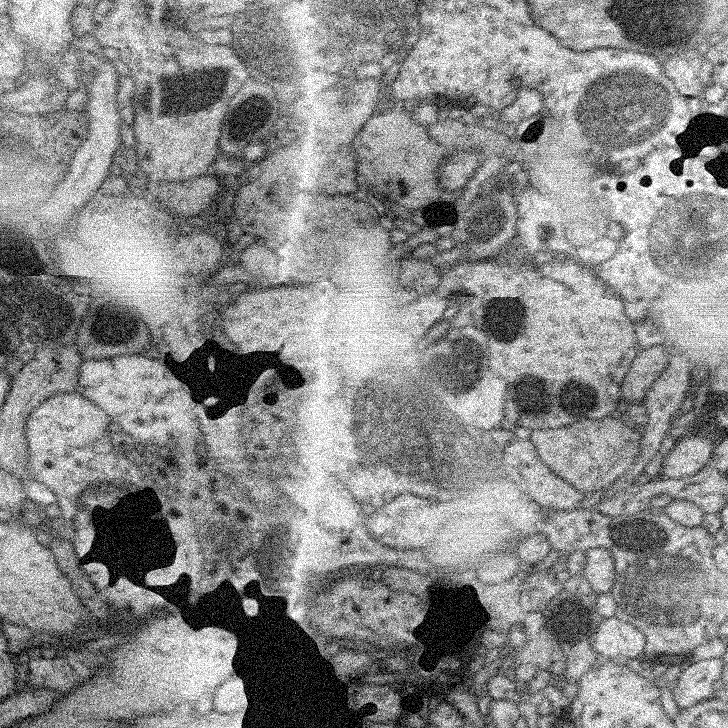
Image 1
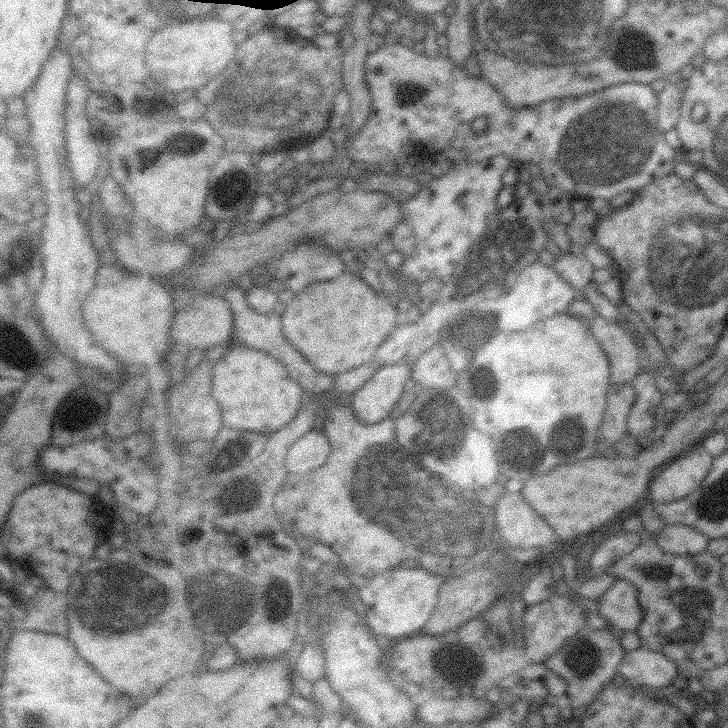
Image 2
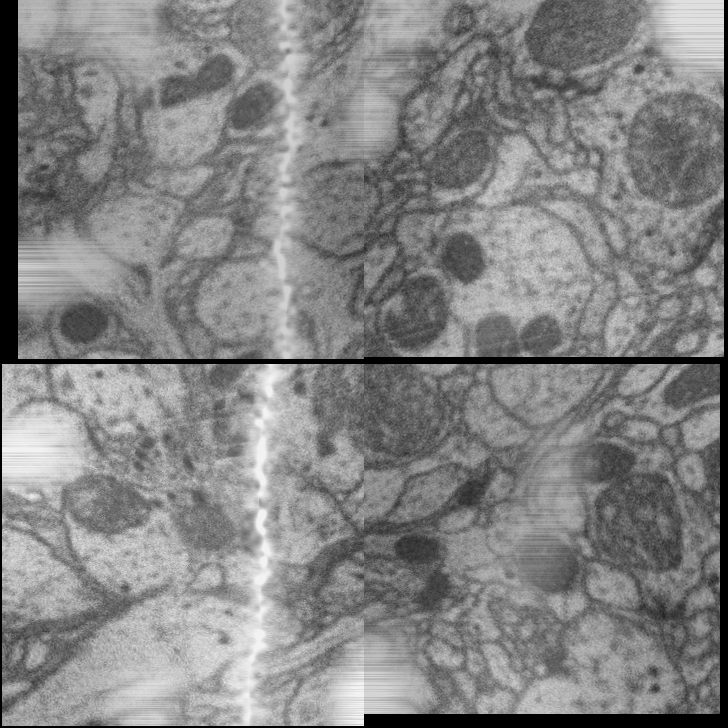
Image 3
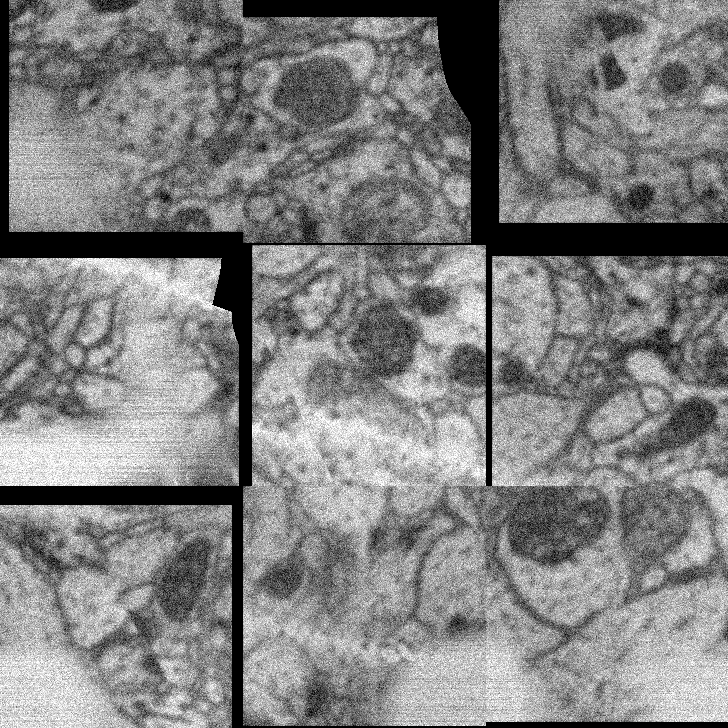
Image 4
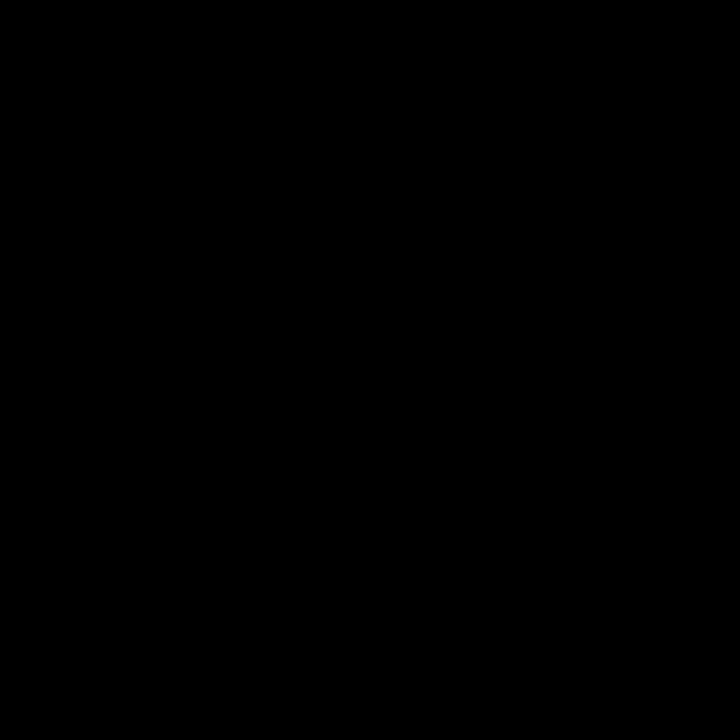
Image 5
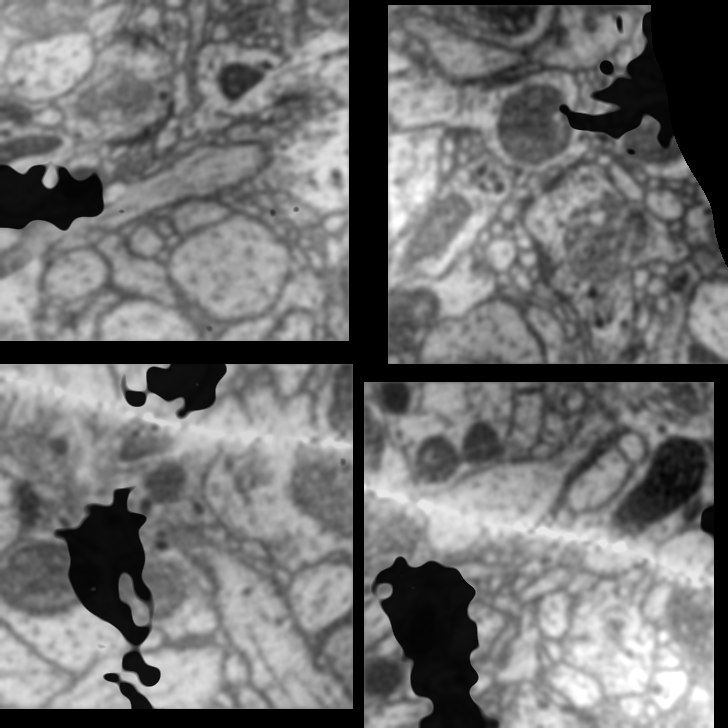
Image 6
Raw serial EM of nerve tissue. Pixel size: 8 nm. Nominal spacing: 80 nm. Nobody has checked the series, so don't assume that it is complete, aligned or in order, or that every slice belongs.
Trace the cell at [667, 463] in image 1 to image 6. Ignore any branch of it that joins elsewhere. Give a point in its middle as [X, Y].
[606, 477]

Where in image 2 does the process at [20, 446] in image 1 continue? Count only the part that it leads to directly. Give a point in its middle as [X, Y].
[27, 431]

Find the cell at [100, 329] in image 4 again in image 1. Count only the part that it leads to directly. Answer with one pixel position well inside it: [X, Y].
[601, 569]

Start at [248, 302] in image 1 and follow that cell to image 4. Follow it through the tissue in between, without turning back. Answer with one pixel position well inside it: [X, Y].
[456, 585]

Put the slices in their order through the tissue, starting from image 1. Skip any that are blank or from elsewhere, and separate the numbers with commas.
1, 3, 2, 6, 4

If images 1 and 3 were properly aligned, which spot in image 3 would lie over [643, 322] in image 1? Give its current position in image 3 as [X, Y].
[595, 254]

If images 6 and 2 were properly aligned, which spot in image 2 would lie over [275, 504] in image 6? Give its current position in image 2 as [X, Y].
[343, 509]

